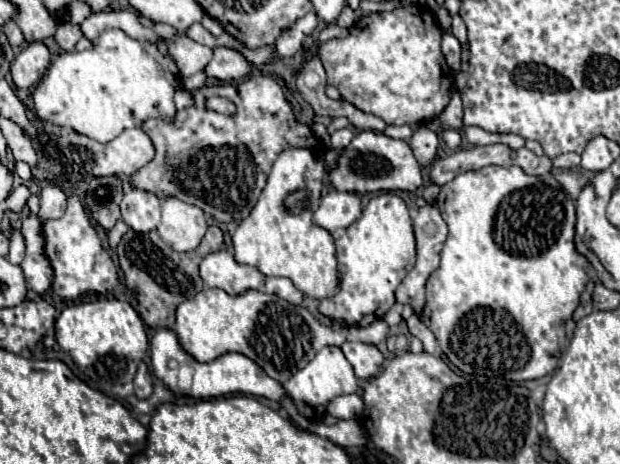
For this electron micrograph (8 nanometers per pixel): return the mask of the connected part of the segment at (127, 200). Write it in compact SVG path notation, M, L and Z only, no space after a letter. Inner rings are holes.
M128 190L120 202L122 220L136 232L150 232L160 222L160 200L146 190Z

